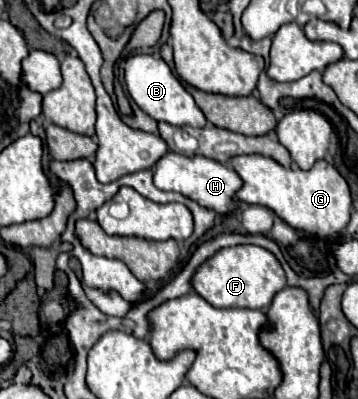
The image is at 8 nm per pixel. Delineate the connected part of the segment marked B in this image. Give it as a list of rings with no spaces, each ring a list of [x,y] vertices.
[[[136,54],[126,58],[124,80],[132,100],[154,120],[168,122],[172,126],[194,126],[194,128],[206,126],[206,116],[202,114],[190,92],[180,84],[180,80],[172,74],[172,70],[162,58],[148,54]]]

